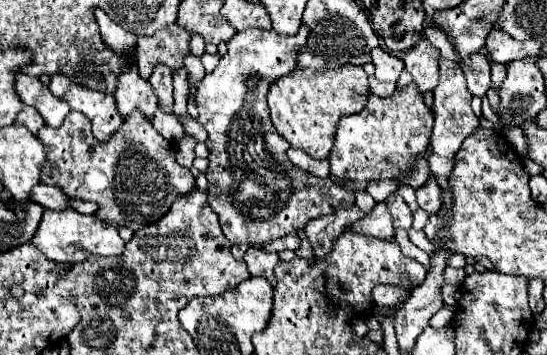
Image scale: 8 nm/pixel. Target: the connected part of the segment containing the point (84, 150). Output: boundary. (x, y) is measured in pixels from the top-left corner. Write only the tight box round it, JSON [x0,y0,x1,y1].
[37,111,195,231]

